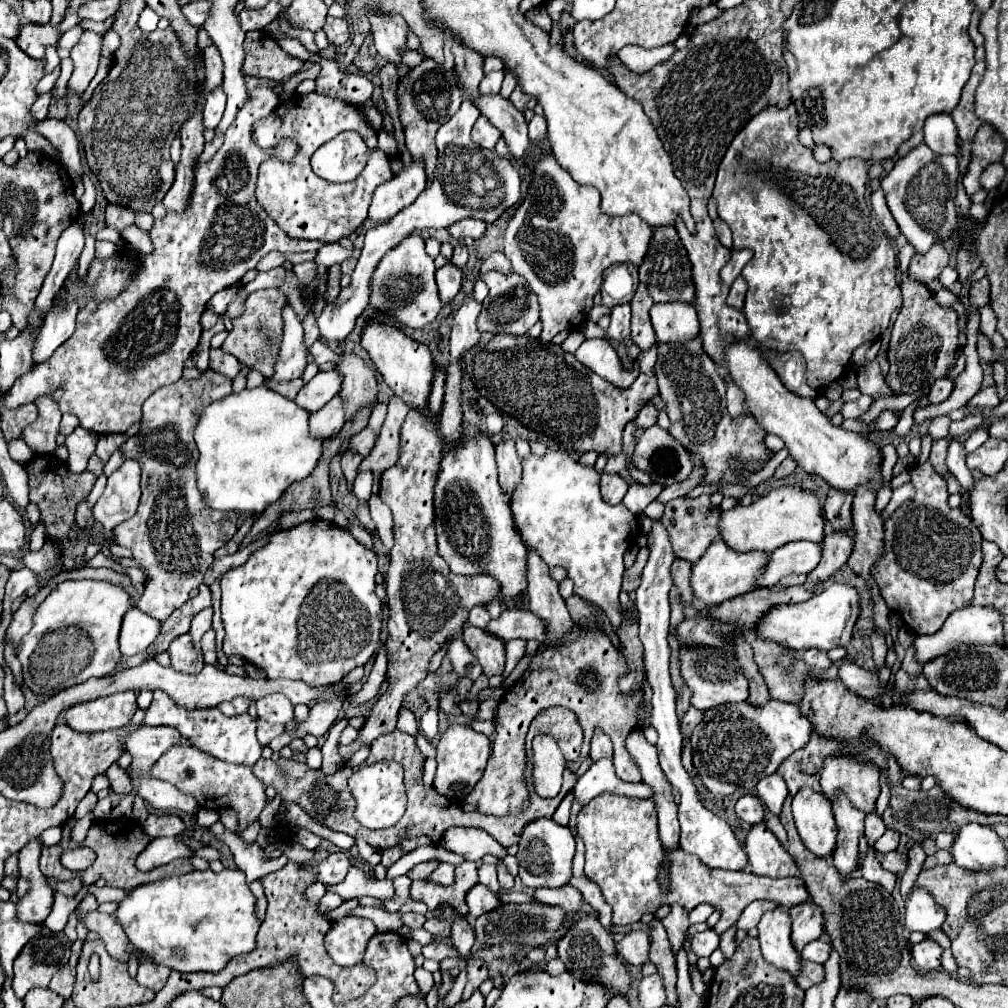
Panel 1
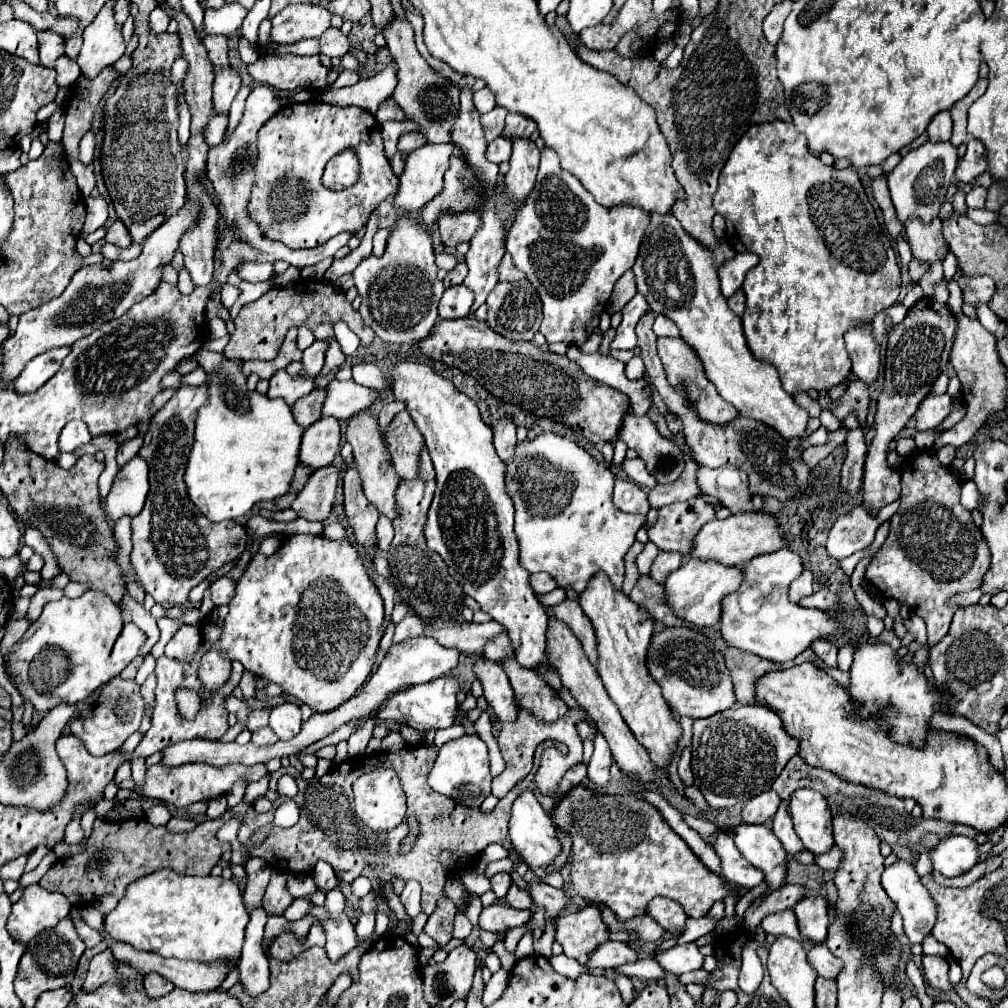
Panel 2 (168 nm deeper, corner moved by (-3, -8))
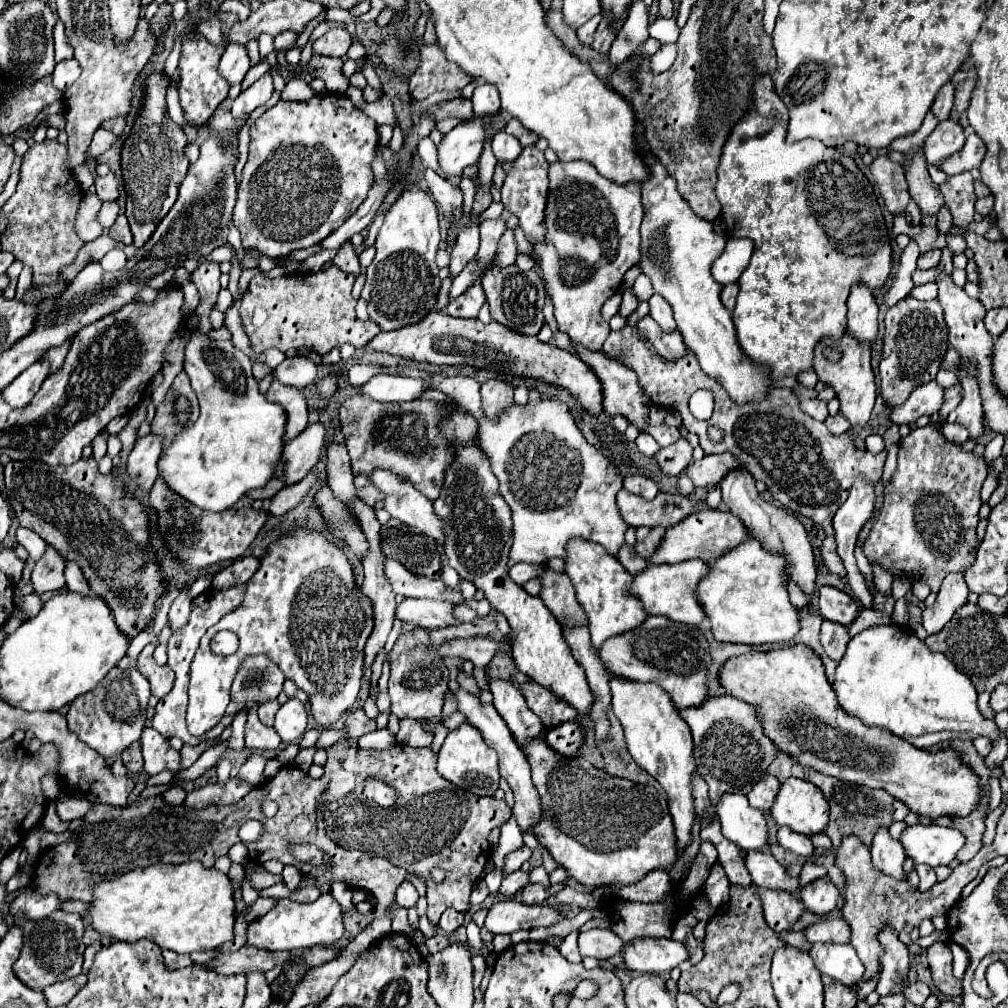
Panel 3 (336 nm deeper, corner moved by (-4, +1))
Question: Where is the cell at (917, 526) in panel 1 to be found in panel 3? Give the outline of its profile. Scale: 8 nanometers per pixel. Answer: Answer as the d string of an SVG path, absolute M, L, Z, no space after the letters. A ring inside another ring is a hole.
M938 425L916 427L908 437L900 439L898 469L890 485L884 487L884 507L880 509L878 521L874 523L870 537L864 545L864 555L872 565L880 565L890 575L894 573L920 573L920 577L930 585L932 593L938 593L944 577L948 573L966 573L976 561L976 525L980 521L980 489L988 475L982 457L974 457L962 451L960 445L950 443L938 431Z

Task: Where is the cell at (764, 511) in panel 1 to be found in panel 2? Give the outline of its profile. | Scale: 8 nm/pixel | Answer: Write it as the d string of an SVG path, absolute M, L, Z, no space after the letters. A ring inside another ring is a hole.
M733 514L725 520L713 520L707 522L693 542L693 550L689 552L689 558L697 560L715 560L725 566L741 568L743 562L749 562L751 558L759 554L769 554L775 550L781 550L787 546L787 536L781 532L781 526L775 516L767 514Z

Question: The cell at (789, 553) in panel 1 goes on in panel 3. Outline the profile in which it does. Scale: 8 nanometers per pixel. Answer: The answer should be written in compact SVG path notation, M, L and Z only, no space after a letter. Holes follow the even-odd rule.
M752 537L742 545L722 555L710 565L708 577L698 585L698 601L712 621L716 641L772 645L788 643L800 631L800 611L788 599L786 559L766 551Z

